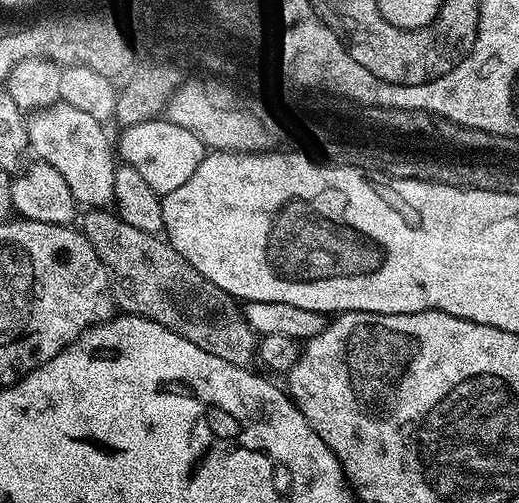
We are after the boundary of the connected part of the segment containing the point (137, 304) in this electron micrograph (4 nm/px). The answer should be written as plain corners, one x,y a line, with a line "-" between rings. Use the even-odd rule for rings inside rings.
92,207
82,212
81,221
82,219
83,236
89,241
89,245
93,245
97,257
101,257
101,261
107,266
115,293
115,305
122,314
157,321
157,325
165,325
165,329
193,341
197,349
205,349
205,353
213,353
213,357
221,357
221,361
229,361
238,367
252,366
251,359
253,363
257,355
257,336
243,318
240,304
232,295
197,273
197,269
193,269
189,261
185,261
185,257
181,257
181,253
177,253
177,249
173,249
166,238
133,229
133,225
119,218
114,210

